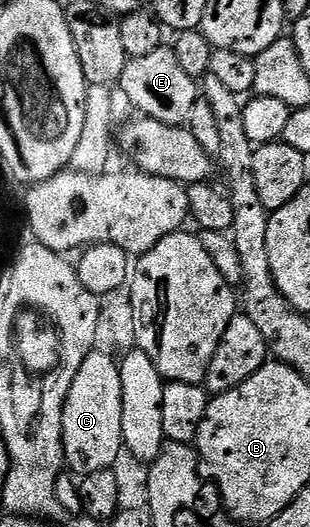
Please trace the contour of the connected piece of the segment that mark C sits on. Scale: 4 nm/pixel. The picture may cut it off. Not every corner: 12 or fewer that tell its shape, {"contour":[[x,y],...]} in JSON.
{"contour":[[95,350],[64,402],[64,464],[85,478],[120,454],[119,361]]}

